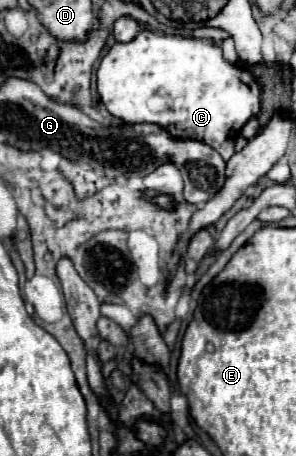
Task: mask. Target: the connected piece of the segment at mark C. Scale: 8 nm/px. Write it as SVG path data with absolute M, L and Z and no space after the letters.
M141 30L131 42L117 42L109 48L97 68L97 92L109 114L121 122L155 122L173 138L207 142L223 160L235 154L235 138L261 108L257 78L227 62L219 44L153 30Z

